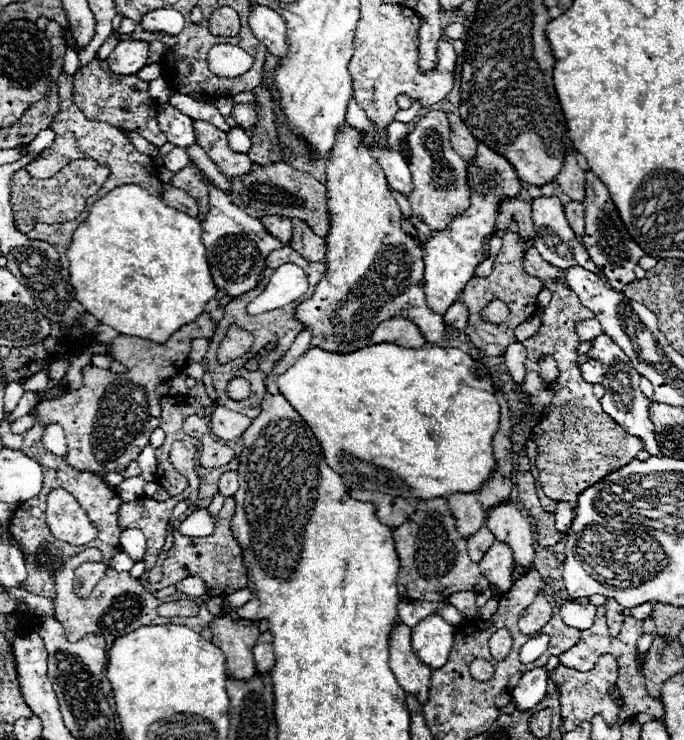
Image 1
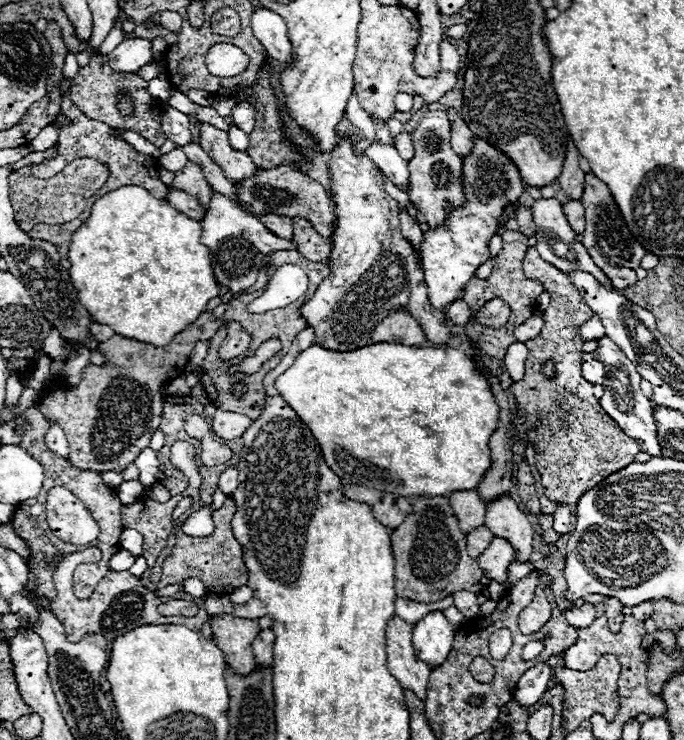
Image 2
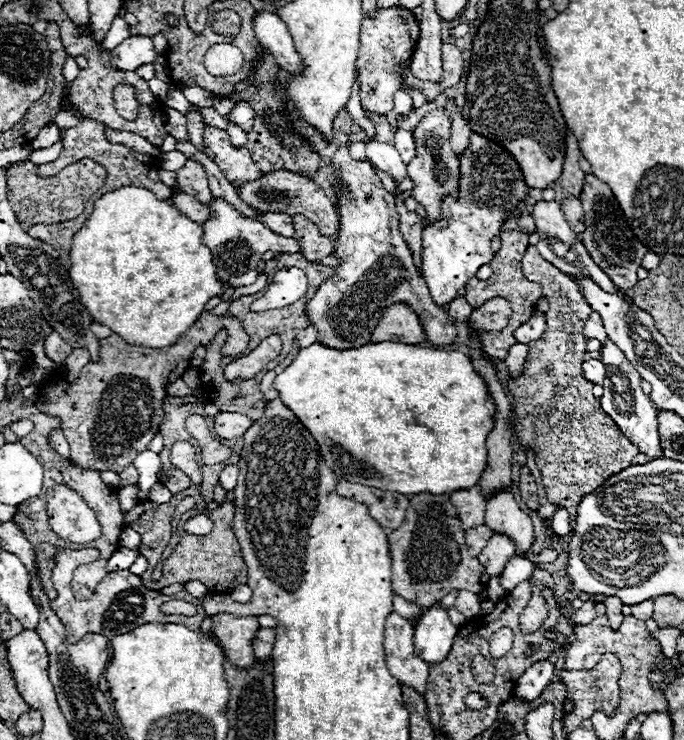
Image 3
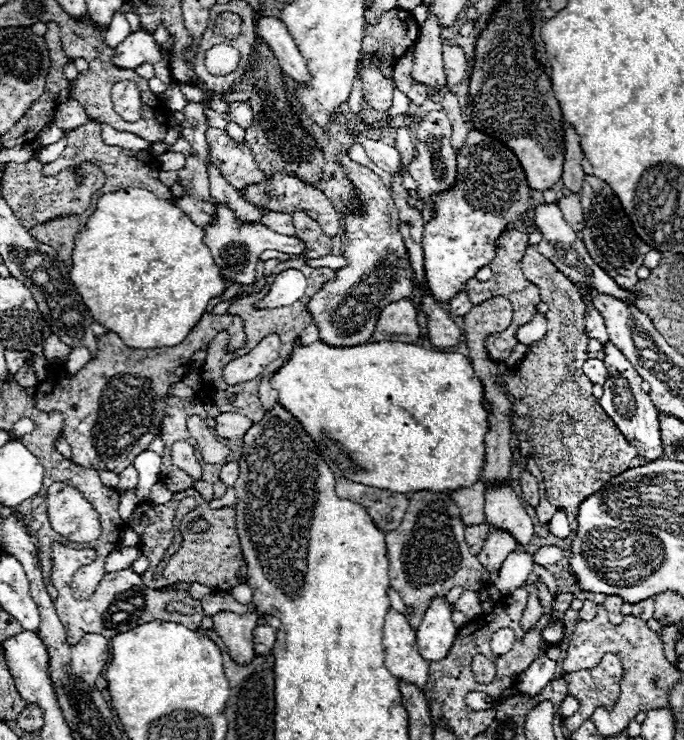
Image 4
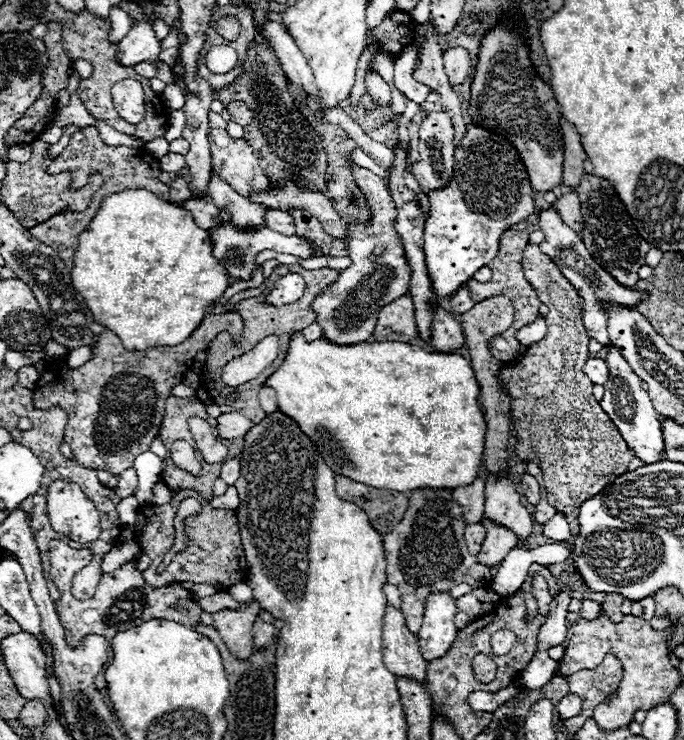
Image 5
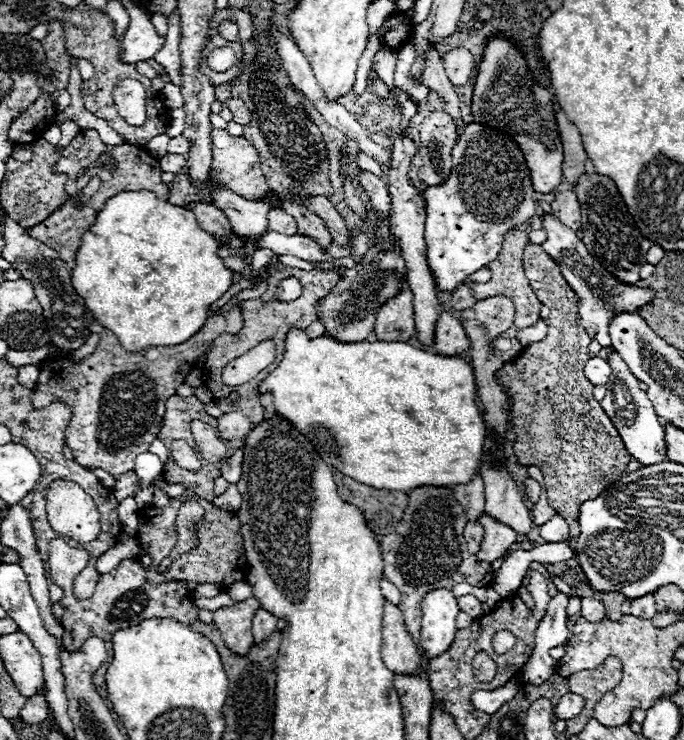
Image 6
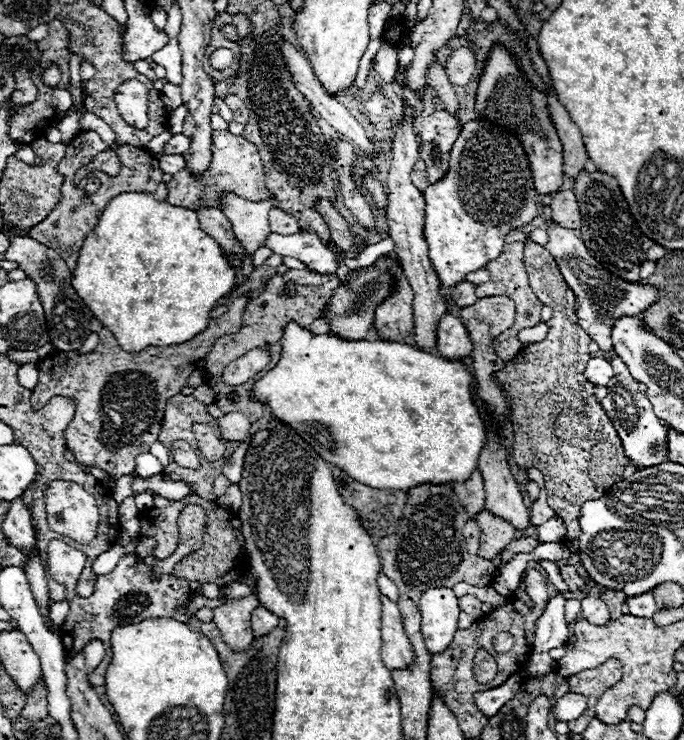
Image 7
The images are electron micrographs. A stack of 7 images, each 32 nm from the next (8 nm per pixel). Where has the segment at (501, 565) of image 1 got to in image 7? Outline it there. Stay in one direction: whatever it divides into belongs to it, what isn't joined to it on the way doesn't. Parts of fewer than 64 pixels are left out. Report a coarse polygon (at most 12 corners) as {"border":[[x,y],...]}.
{"border":[[488,510],[474,516],[482,528],[478,556],[494,560],[514,538],[514,526]]}

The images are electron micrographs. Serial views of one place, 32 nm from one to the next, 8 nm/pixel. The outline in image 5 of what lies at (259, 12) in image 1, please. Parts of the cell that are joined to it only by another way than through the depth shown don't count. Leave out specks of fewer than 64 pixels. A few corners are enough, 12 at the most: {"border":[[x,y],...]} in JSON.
{"border":[[268,20],[270,40],[288,80],[318,96],[312,70],[282,24]]}

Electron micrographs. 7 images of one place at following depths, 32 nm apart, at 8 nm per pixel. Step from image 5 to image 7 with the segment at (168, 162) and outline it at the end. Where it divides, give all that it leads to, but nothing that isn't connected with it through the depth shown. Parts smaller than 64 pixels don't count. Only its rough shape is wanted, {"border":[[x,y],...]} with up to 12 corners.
{"border":[[164,154],[158,164],[164,174],[186,168],[182,154]]}

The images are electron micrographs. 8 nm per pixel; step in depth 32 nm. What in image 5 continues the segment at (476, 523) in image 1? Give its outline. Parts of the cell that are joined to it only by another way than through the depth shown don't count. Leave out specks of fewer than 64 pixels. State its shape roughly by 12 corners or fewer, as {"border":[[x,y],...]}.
{"border":[[478,476],[468,486],[452,490],[464,508],[466,522],[484,516],[484,480]]}

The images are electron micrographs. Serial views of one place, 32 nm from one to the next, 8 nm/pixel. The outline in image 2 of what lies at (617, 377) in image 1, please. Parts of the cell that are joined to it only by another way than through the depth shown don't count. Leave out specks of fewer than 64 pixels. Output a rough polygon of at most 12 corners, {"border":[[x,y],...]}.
{"border":[[598,340],[606,364],[600,406],[638,442],[662,456],[654,402],[640,374],[610,340]]}

